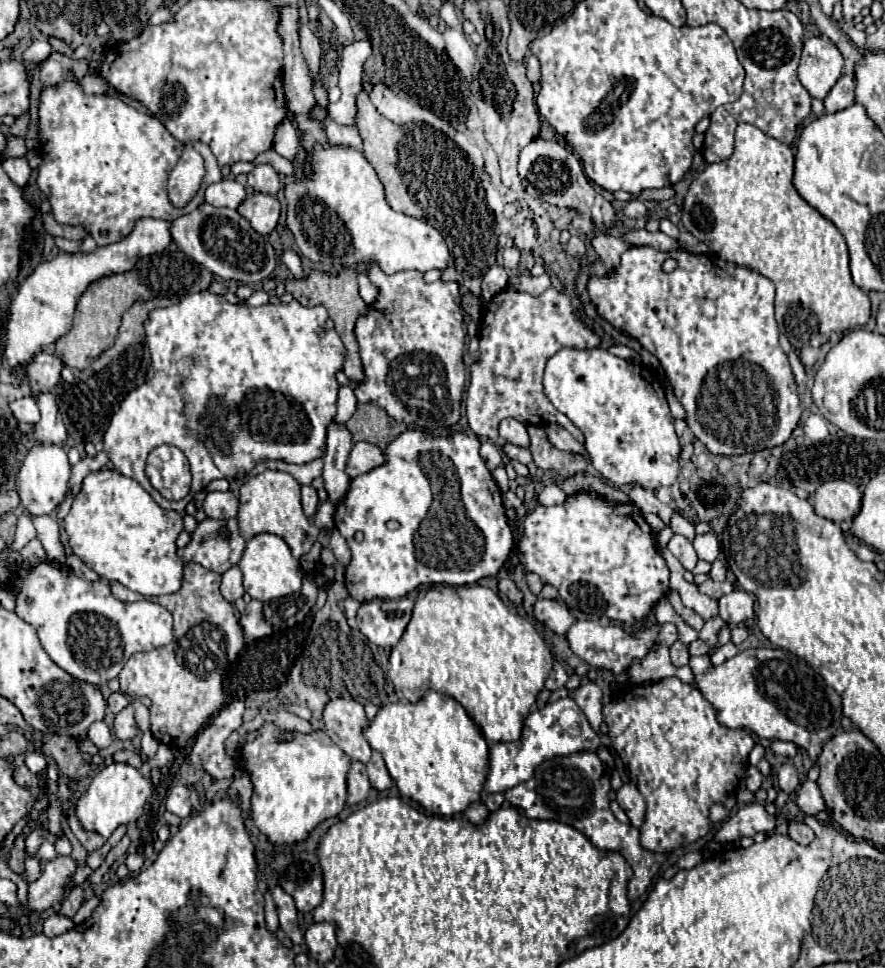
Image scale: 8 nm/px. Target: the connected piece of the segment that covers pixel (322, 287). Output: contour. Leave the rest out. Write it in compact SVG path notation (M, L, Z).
M347 268L347 270L341 270L337 274L325 274L325 272L317 272L313 270L309 274L309 278L303 278L303 280L287 280L285 282L285 288L289 294L293 294L293 298L297 302L301 302L303 306L325 306L327 312L329 312L329 318L335 322L335 330L337 334L341 336L345 348L347 348L347 358L345 358L345 366L343 366L343 372L347 374L347 378L353 382L353 384L361 384L365 382L365 370L363 370L363 364L361 364L361 358L359 358L359 344L355 340L355 324L361 316L367 314L367 304L363 302L363 298L359 296L359 290L357 290L357 274L355 270Z

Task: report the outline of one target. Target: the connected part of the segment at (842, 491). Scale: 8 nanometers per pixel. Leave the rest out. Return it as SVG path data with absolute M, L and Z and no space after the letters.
M825 482L813 496L813 508L821 518L831 522L853 522L861 510L861 490L849 482Z

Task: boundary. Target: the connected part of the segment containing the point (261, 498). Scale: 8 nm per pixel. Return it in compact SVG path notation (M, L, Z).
M265 470L253 478L249 478L241 486L239 496L239 532L245 540L251 540L257 534L265 532L281 536L291 548L295 558L301 558L311 550L317 540L317 528L309 524L307 516L301 510L301 484L287 472L281 470Z

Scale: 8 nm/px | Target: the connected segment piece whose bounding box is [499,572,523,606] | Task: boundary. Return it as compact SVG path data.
M499 572L499 592L503 592L517 606L523 604L523 592L515 586L515 582L511 578L505 576L505 572Z

